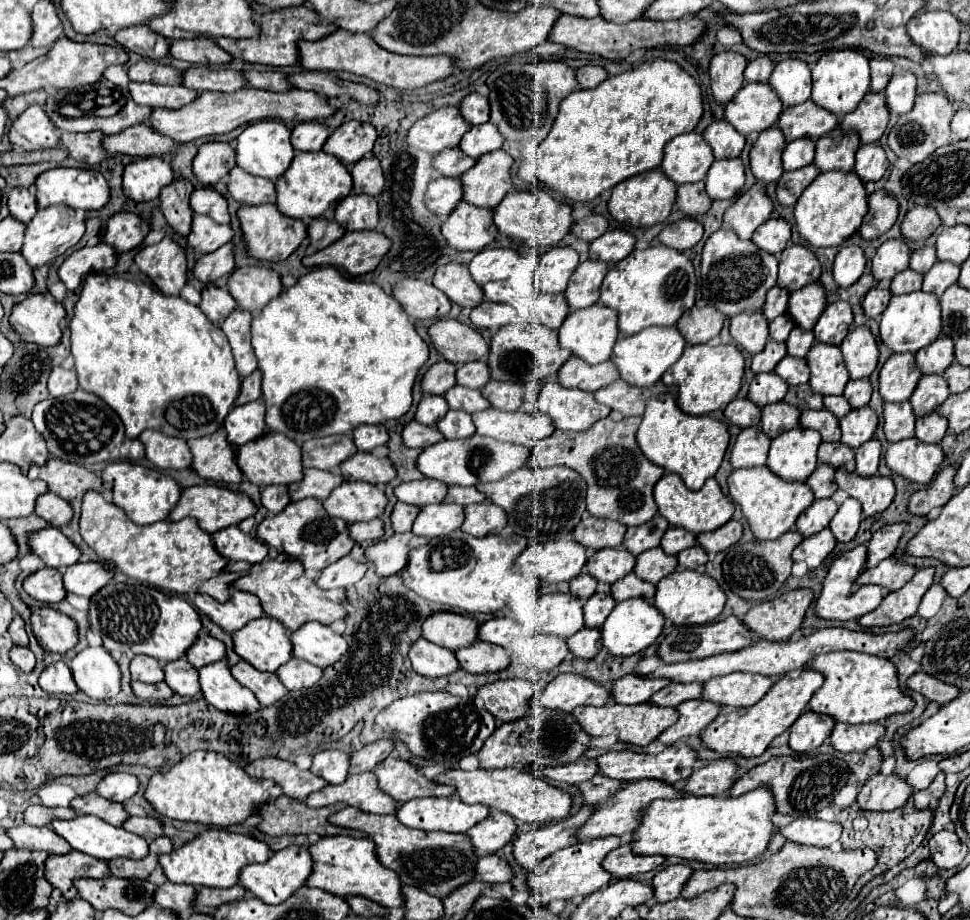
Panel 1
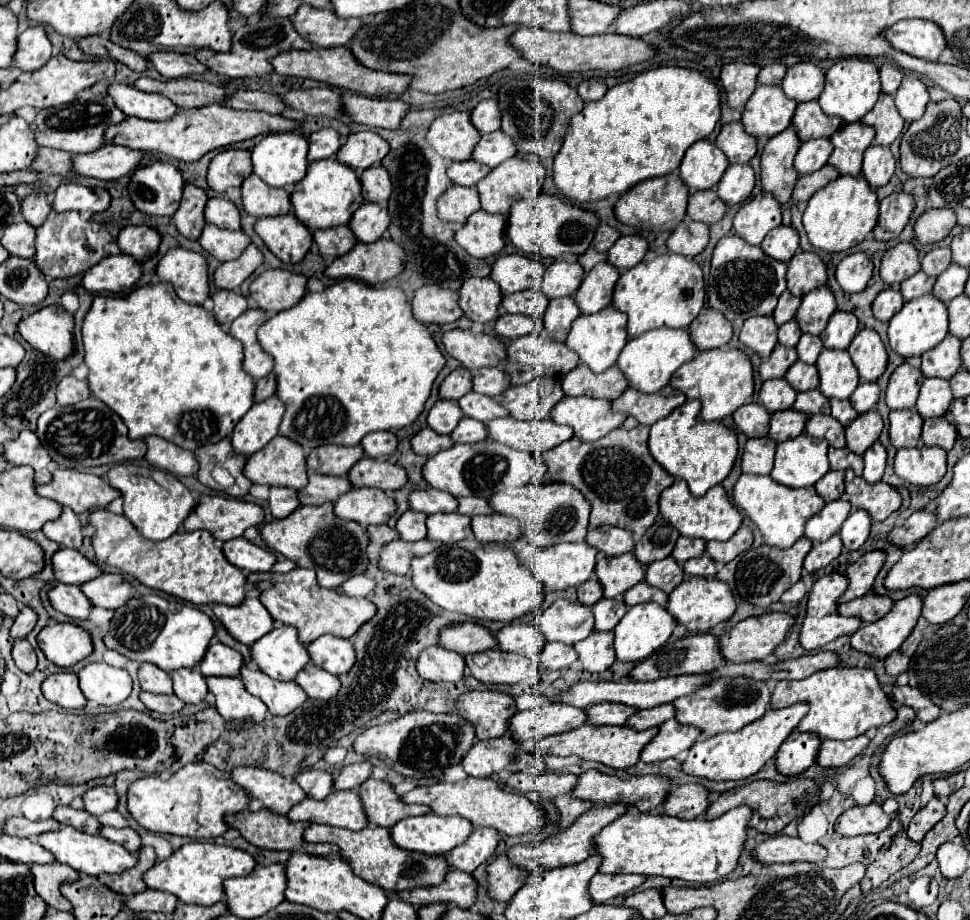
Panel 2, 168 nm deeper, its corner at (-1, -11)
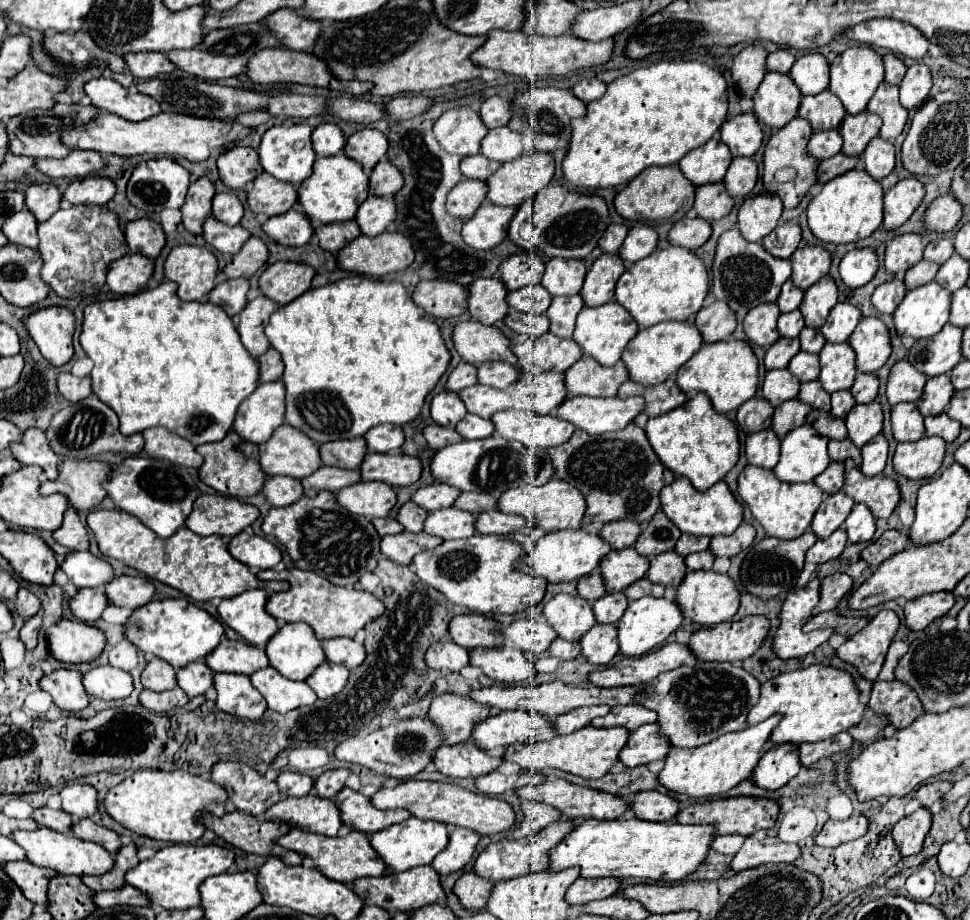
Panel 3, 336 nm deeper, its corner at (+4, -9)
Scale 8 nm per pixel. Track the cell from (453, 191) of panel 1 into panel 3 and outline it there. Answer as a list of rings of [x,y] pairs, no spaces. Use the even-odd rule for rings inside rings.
[[[461,180],[447,196],[445,208],[451,216],[467,220],[483,204],[487,194],[487,184],[479,180]]]

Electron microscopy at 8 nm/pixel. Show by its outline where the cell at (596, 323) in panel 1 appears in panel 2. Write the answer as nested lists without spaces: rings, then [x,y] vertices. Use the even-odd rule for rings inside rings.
[[[608,306],[592,316],[578,316],[572,324],[572,330],[568,334],[566,346],[572,348],[580,360],[592,370],[592,372],[604,372],[610,366],[616,364],[618,354],[622,352],[622,348],[628,342],[628,334],[626,334],[626,314],[614,310],[614,306]]]

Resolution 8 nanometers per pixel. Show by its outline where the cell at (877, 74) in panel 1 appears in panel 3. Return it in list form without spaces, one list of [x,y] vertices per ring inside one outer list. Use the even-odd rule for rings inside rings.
[[[885,54],[883,56],[885,64],[885,84],[899,84],[907,72],[907,66],[895,56],[895,54]]]

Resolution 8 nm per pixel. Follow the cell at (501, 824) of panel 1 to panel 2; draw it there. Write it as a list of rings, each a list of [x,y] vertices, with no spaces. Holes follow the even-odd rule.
[[[474,828],[470,838],[450,854],[444,854],[446,862],[462,872],[474,872],[480,864],[484,864],[496,850],[500,842],[500,836],[496,830],[486,830],[486,828]]]

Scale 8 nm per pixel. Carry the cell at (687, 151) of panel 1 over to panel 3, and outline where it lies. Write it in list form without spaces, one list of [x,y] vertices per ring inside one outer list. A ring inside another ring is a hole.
[[[711,138],[703,146],[687,152],[681,158],[679,168],[695,186],[701,186],[721,182],[731,158],[729,148],[719,138]]]

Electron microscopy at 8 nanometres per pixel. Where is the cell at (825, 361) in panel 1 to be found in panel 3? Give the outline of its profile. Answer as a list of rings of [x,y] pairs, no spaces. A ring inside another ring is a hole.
[[[825,344],[819,352],[821,360],[821,386],[831,394],[849,390],[855,380],[855,352],[849,344]]]

